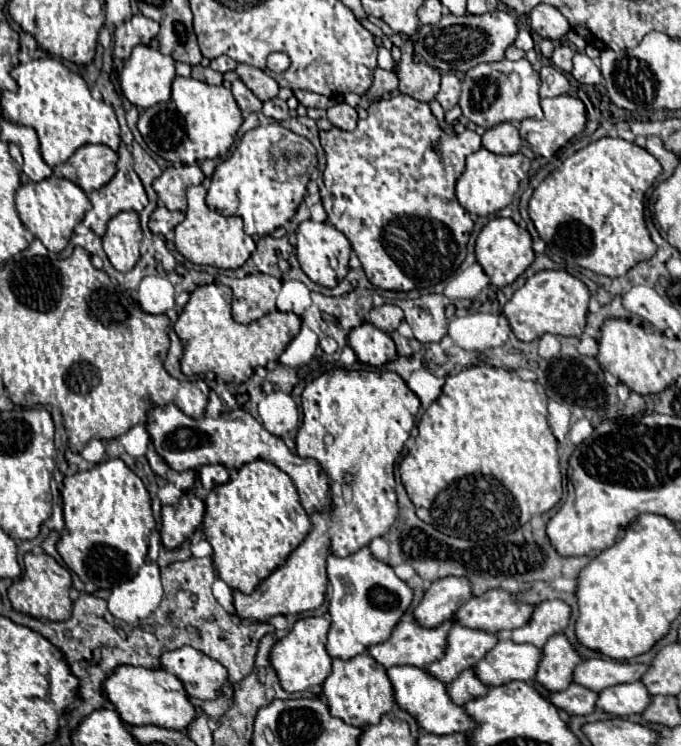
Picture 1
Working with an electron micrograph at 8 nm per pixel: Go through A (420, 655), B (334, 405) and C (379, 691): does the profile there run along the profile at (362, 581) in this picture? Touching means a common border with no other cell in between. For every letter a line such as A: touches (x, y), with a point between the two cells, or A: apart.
A: touches (387, 639)
B: touches (339, 556)
C: touches (350, 658)

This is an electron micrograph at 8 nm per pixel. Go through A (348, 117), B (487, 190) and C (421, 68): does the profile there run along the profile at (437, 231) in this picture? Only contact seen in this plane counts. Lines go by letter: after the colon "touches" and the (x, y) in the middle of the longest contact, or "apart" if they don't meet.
A: touches (347, 129)
B: touches (465, 161)
C: touches (414, 97)

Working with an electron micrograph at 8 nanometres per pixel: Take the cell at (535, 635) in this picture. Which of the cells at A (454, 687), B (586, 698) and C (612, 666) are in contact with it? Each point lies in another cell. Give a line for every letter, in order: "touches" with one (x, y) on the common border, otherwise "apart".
A: apart
B: apart
C: apart

